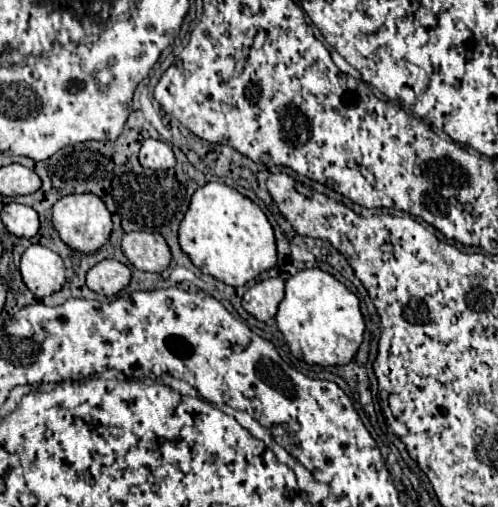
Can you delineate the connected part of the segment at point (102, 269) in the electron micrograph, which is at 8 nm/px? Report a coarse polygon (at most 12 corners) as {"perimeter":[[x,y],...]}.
{"perimeter":[[104,259],[88,271],[86,285],[112,297],[128,287],[124,263]]}

